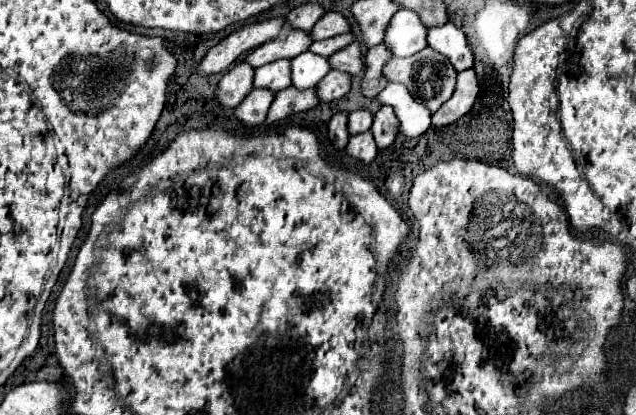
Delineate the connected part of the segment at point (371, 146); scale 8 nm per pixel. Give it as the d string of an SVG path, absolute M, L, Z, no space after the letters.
M365 131L361 135L353 135L345 147L347 155L363 161L363 163L371 163L377 155L377 145L375 139L371 135L371 131Z

